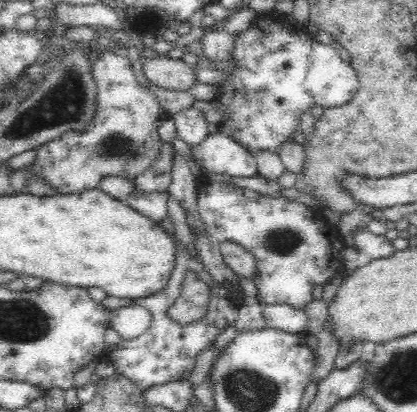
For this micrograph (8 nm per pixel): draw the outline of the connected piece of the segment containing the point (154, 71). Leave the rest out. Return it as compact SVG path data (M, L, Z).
M166 55L143 59L141 70L147 83L159 89L184 91L195 83L191 65Z

